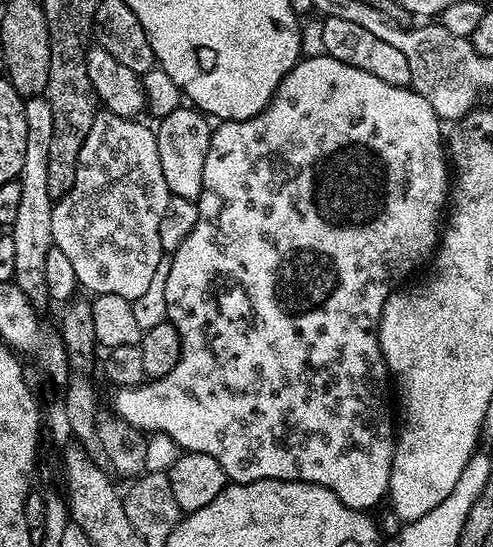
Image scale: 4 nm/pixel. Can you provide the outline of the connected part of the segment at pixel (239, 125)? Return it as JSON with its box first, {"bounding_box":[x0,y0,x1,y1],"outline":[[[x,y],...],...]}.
{"bounding_box":[115,53,450,512],"outline":[[[319,53],[301,58],[293,67],[291,73],[280,82],[276,94],[273,95],[271,103],[249,119],[229,119],[215,124],[210,137],[210,149],[206,153],[206,169],[202,173],[204,182],[204,196],[199,200],[200,216],[186,241],[178,245],[176,251],[171,252],[172,264],[166,267],[166,305],[172,303],[171,315],[184,315],[184,335],[182,341],[182,353],[178,365],[166,377],[145,381],[139,387],[122,387],[115,393],[115,414],[125,419],[131,427],[138,431],[154,435],[164,435],[172,439],[185,452],[197,451],[206,453],[222,465],[222,469],[234,483],[253,483],[263,479],[285,479],[286,481],[298,481],[299,483],[317,483],[331,489],[333,496],[339,499],[342,507],[349,507],[355,511],[371,512],[372,506],[388,494],[388,482],[390,481],[390,469],[392,468],[392,454],[396,451],[394,438],[394,427],[392,431],[392,411],[388,408],[388,387],[390,391],[390,376],[388,366],[384,364],[382,349],[380,348],[380,318],[384,312],[386,301],[392,292],[397,290],[398,285],[403,284],[411,271],[416,271],[424,262],[431,260],[438,250],[438,244],[442,238],[442,216],[446,211],[446,204],[450,199],[450,171],[448,175],[448,163],[444,160],[444,143],[440,140],[440,127],[442,120],[434,113],[430,101],[419,95],[411,86],[399,87],[382,81],[382,77],[374,77],[374,73],[366,73],[362,69],[354,69],[354,65],[346,65],[338,61],[332,55]]]}

